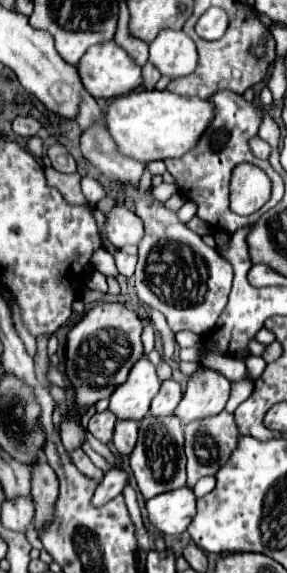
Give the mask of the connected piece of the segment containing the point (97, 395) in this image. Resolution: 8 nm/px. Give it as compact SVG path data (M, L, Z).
M101 302L91 308L79 324L71 328L67 334L67 362L65 376L75 386L75 414L69 414L67 420L61 422L61 442L67 452L79 448L85 438L85 430L79 422L79 416L95 402L109 398L113 390L123 384L129 376L133 364L143 356L143 324L137 312L121 302Z

